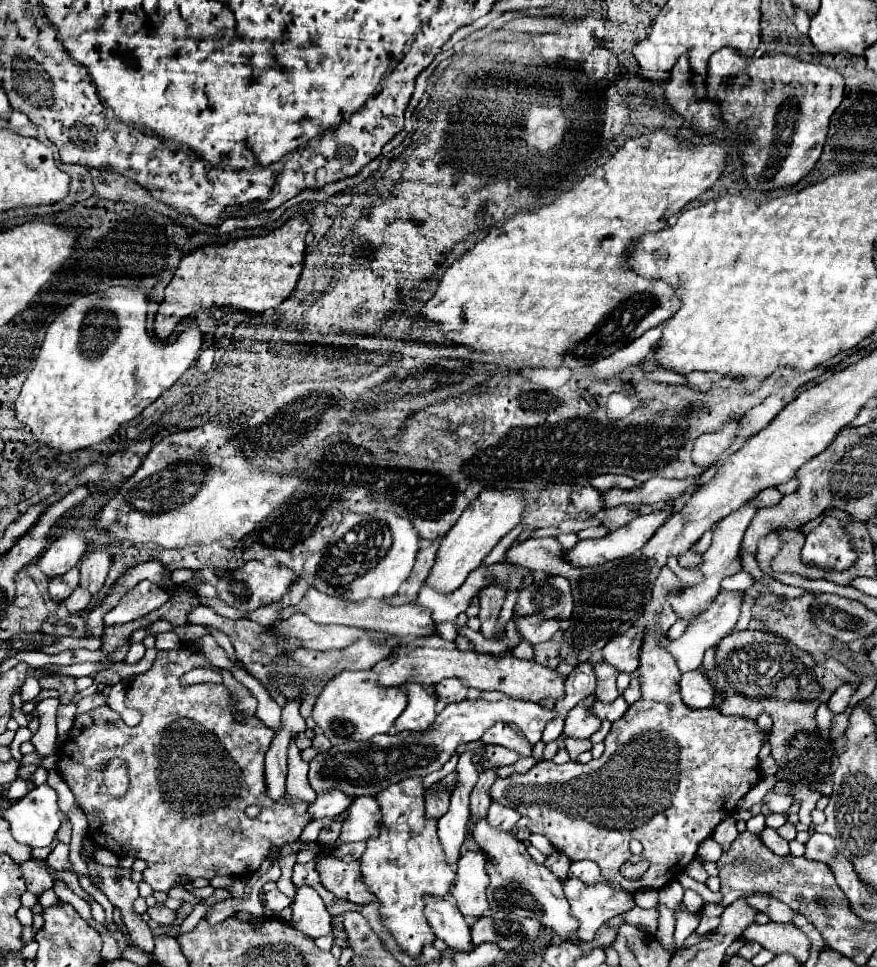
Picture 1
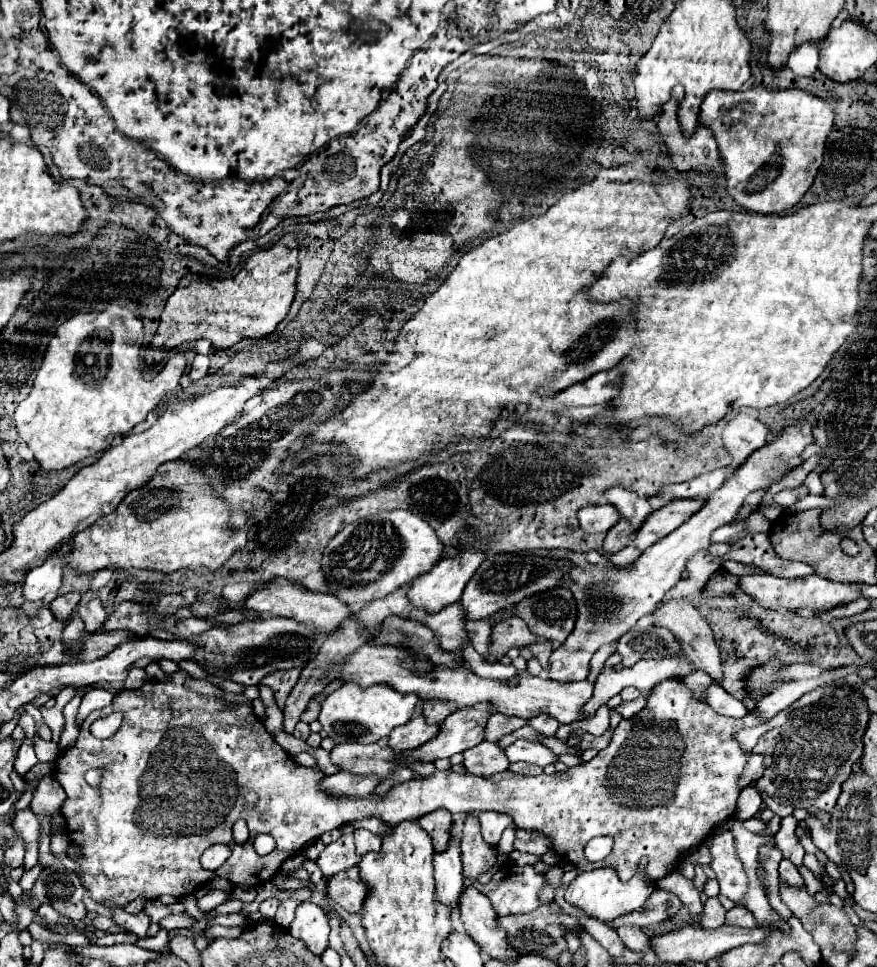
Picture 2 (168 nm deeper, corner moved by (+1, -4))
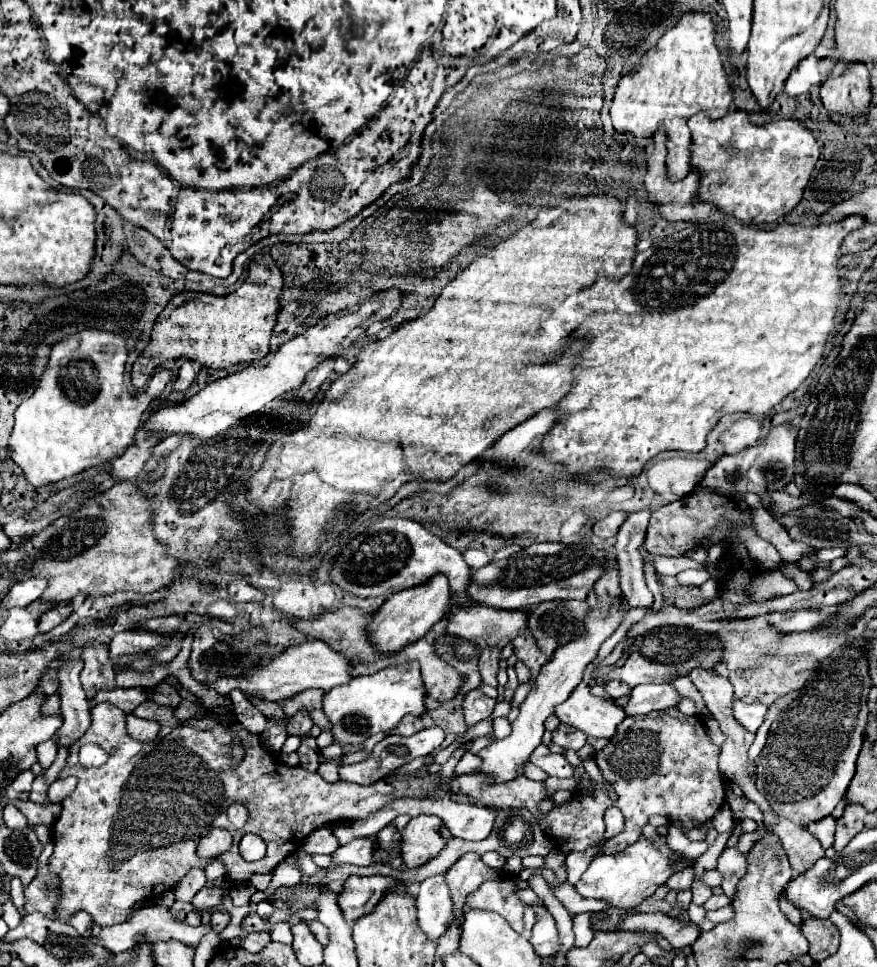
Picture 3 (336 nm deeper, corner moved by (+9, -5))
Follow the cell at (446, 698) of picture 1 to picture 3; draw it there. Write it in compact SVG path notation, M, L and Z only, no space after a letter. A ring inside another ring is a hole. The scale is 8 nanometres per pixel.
M404 716L398 724L398 728L392 728L388 734L402 734L402 736L410 736L410 734L416 734L424 728L422 724L422 718L416 718L416 716Z

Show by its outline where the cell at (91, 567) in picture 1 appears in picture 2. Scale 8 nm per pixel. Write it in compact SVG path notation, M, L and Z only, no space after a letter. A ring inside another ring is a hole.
M90 597L90 599L82 599L76 607L76 613L84 619L86 623L86 631L96 631L102 627L102 623L106 621L106 611L100 603L98 597Z

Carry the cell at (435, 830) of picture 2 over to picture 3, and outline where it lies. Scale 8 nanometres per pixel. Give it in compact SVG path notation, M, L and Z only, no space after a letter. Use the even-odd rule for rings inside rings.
M418 816L402 830L400 858L406 868L416 868L430 862L446 846L446 838L440 836L442 820L436 816Z

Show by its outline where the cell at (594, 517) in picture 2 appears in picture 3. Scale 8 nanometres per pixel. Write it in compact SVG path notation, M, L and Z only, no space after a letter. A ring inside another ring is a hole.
M610 512L606 518L598 520L592 528L592 532L598 536L598 538L610 538L610 536L616 536L616 532L620 530L620 526L624 524L628 512Z

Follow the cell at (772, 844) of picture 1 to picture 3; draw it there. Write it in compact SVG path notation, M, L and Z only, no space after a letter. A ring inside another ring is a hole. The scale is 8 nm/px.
M782 898L782 900L780 900L780 910L784 912L784 916L788 916L788 918L790 918L790 922L792 922L792 924L798 924L798 928L802 926L800 910L798 910L796 906L792 906L792 904L788 904L788 900L786 900L786 898Z

